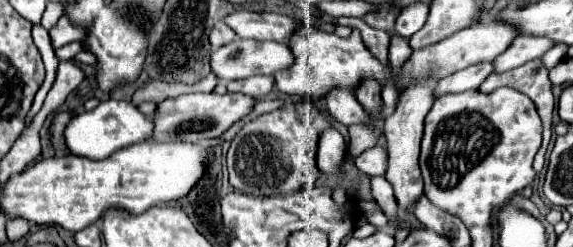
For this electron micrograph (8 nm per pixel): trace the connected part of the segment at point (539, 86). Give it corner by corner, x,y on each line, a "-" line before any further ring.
537,59
537,61
525,63
525,65
517,67
517,69
511,69
509,73
493,73
479,87
479,91
491,93
491,91
507,85
507,87
513,87
513,89
525,93
535,103
535,107
539,111
539,117
543,121
543,145
537,151
535,163
533,163
537,173
543,169
543,157
545,157
545,151
547,151
553,128
552,120
555,101
548,73
549,71
543,67
543,63

